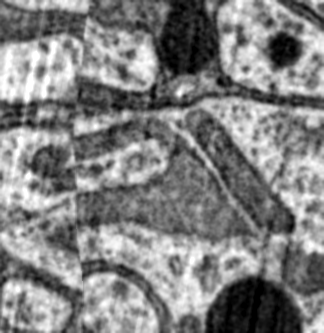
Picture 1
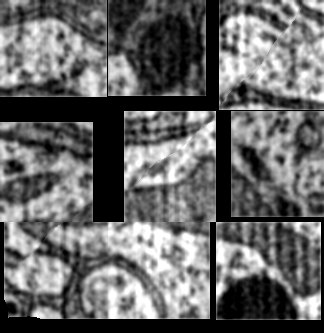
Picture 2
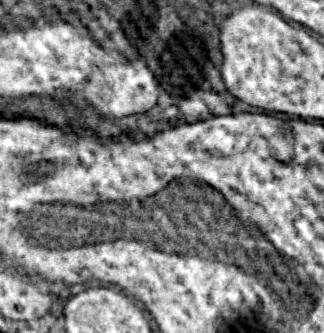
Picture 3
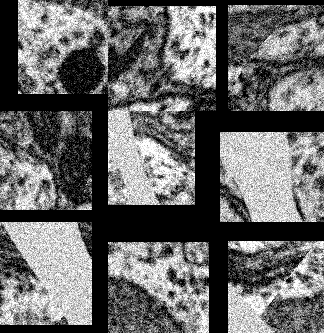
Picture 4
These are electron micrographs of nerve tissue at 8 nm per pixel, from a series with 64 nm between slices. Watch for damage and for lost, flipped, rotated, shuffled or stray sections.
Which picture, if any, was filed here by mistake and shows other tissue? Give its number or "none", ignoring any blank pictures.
none

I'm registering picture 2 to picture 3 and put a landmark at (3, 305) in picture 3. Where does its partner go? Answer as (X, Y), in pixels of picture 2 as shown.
(16, 282)

